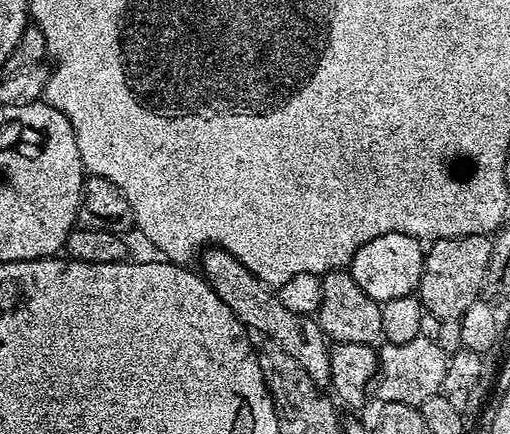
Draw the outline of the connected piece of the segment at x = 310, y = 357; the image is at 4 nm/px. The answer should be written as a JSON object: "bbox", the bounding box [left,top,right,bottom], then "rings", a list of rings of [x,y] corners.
{"bbox":[200,246,330,388],"rings":[[[221,246],[203,249],[200,262],[201,258],[202,277],[216,292],[216,296],[220,296],[220,300],[224,300],[224,304],[232,308],[232,312],[242,321],[242,325],[251,331],[263,330],[270,337],[267,339],[284,352],[288,352],[288,356],[294,358],[298,366],[304,368],[304,372],[308,372],[308,376],[319,388],[325,387],[330,380],[330,346],[317,321],[309,314],[292,312],[291,309],[284,308],[271,287],[260,282],[252,272],[248,272],[248,268],[244,268],[244,264],[240,264]]]}

